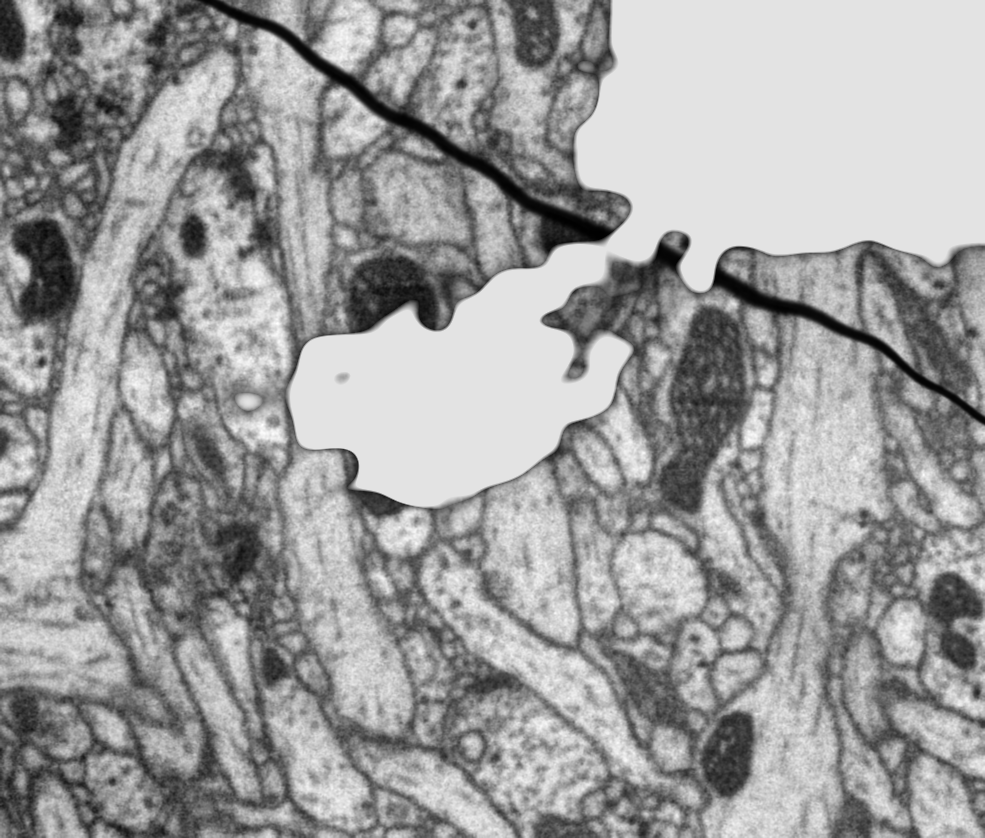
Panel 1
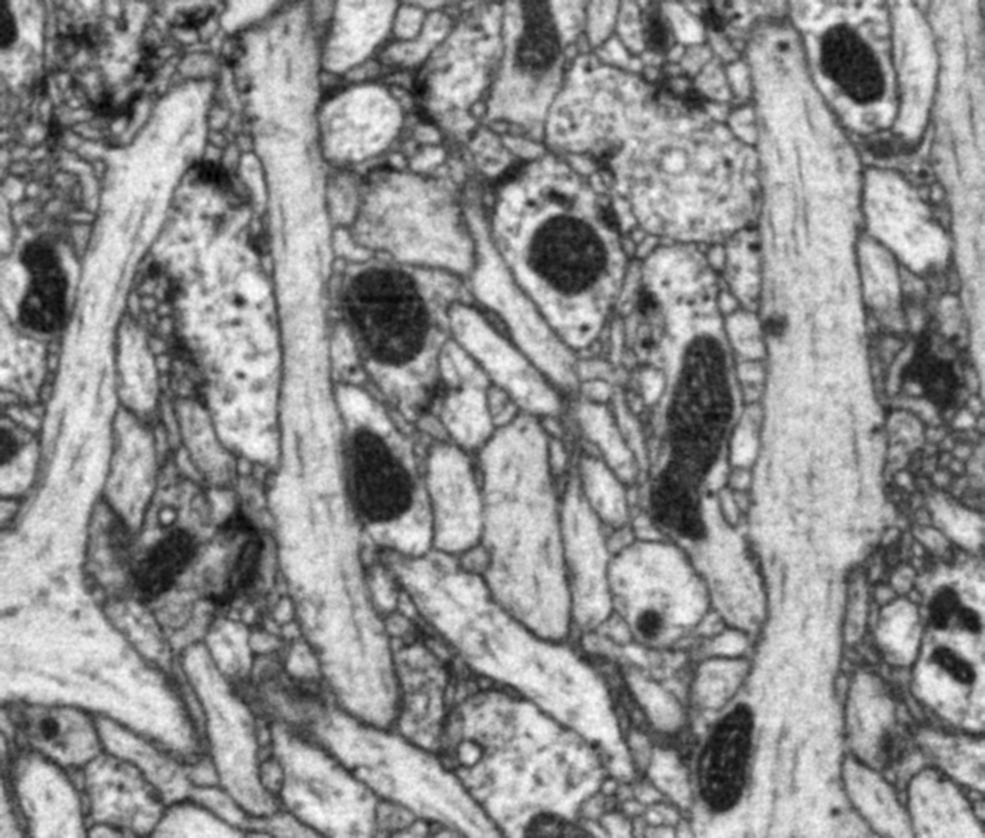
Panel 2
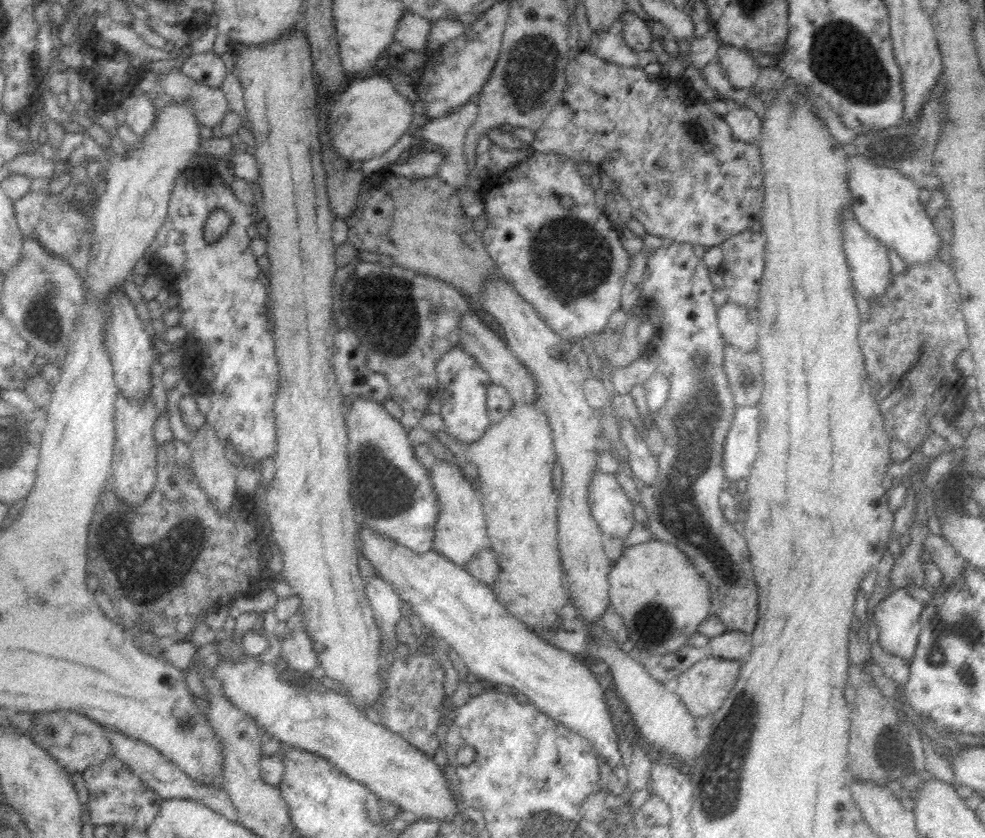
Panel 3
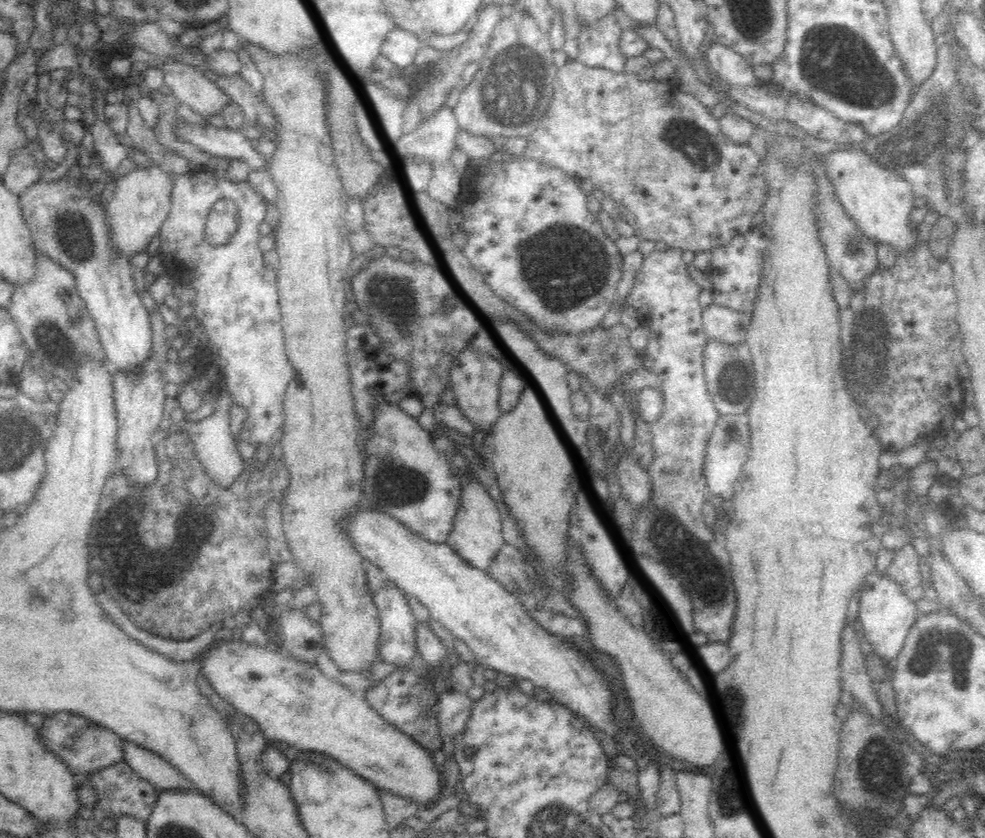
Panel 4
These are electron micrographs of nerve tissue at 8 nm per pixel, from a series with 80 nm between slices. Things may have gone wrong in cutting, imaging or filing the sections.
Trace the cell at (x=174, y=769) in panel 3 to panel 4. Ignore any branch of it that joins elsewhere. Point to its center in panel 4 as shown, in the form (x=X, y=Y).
(x=165, y=777)

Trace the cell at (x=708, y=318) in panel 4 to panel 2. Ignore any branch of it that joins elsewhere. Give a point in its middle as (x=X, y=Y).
(x=743, y=328)

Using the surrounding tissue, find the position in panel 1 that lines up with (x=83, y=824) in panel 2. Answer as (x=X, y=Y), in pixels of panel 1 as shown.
(x=83, y=823)

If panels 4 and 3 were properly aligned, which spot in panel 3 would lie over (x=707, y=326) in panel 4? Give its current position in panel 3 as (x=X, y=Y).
(x=716, y=321)

